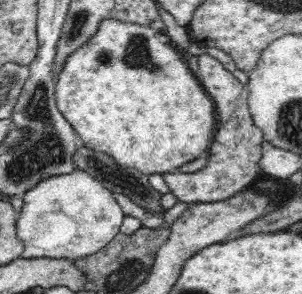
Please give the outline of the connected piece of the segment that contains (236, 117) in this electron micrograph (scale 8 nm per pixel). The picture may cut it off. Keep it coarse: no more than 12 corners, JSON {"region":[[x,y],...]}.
{"region":[[198,56],[217,111],[209,163],[163,174],[185,203],[219,201],[255,183],[263,132],[245,86]]}

